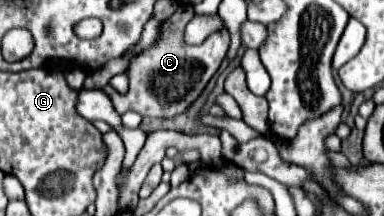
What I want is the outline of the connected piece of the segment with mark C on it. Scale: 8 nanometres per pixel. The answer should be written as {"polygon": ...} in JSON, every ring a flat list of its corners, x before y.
{"polygon":[[167,18,163,24,161,40,147,52,139,54,131,60,131,66,127,70,129,76,129,92,125,96,117,94,113,88,109,88,109,98,117,110,117,114,123,114,127,110,135,110,141,116,149,118,171,118,177,114,183,114,191,102,197,100,197,96,203,92,211,76,217,72,219,64,223,62,229,46,229,32,227,28,221,28,219,32,211,34,203,44,199,46,185,46,183,44,183,18]]}

